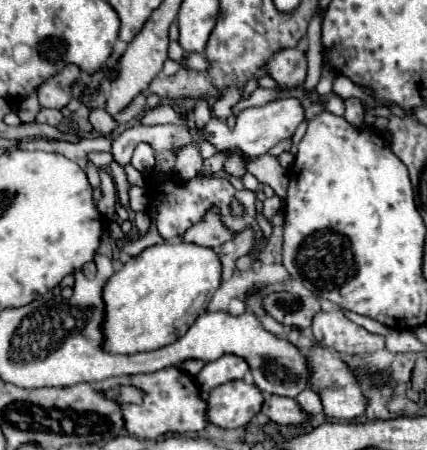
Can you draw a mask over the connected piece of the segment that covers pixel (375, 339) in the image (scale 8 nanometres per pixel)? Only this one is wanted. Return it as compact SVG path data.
M342 309L336 311L320 311L314 317L312 333L318 343L322 343L328 349L334 349L338 353L350 353L350 355L364 355L372 351L384 349L384 337L374 335L366 331L364 327L352 323Z

